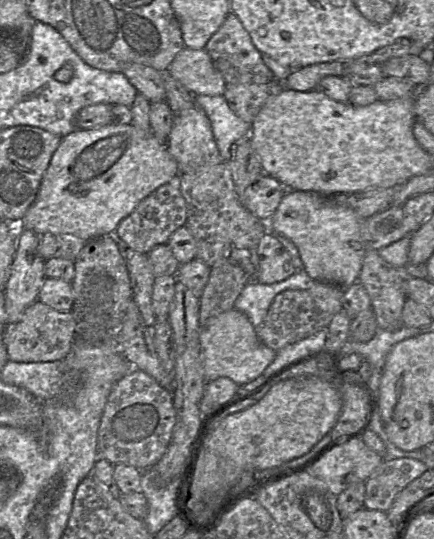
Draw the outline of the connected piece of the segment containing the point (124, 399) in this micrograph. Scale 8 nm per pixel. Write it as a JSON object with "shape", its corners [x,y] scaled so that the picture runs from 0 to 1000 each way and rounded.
{"shape":[[[309,686],[265,712],[249,737],[226,794],[226,850],[339,872],[378,844],[403,785],[396,729],[332,688]]]}

